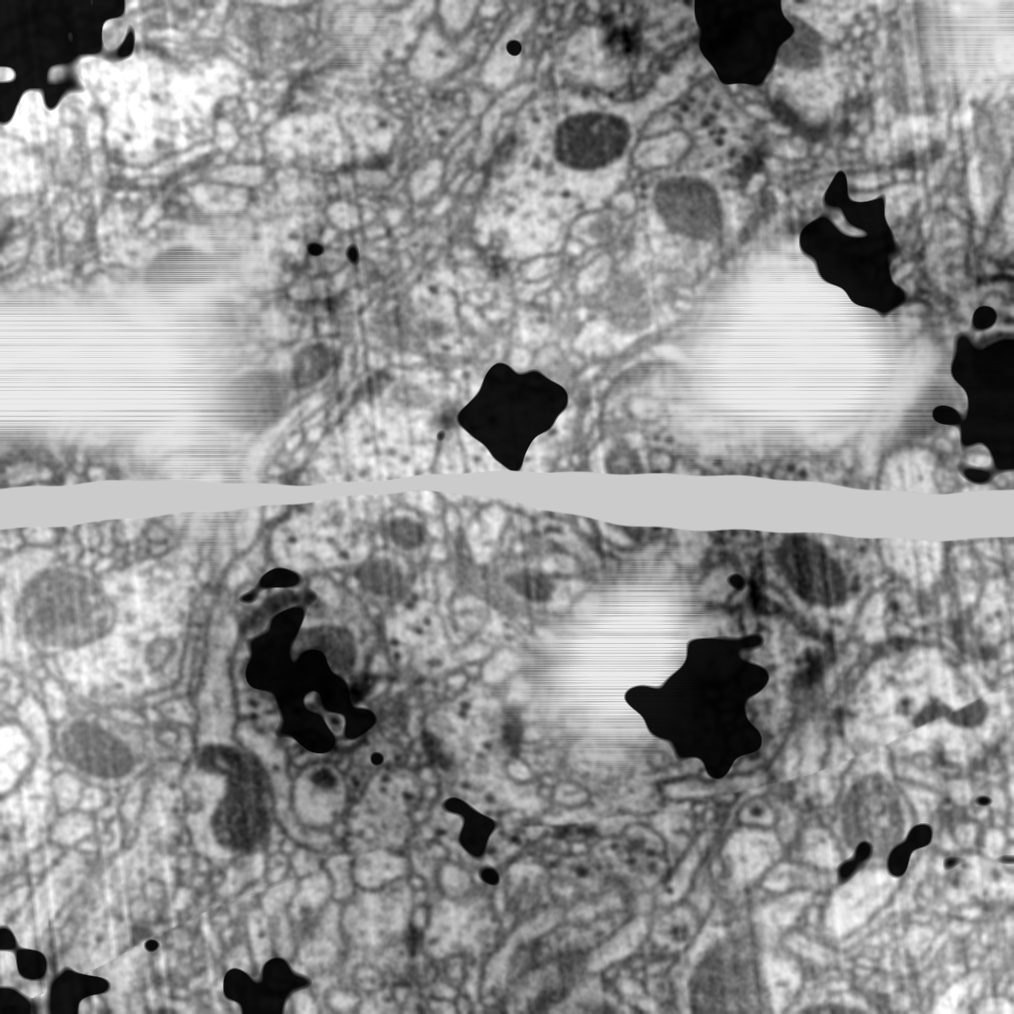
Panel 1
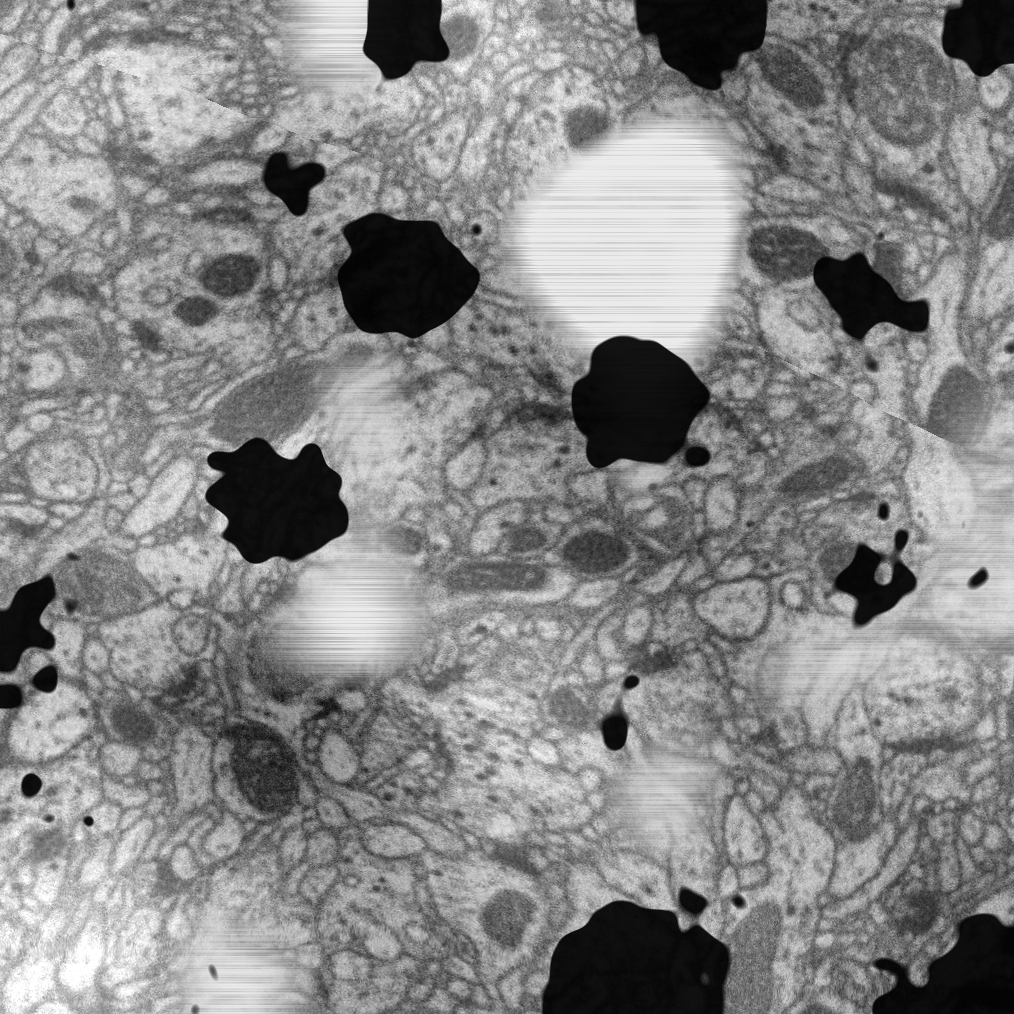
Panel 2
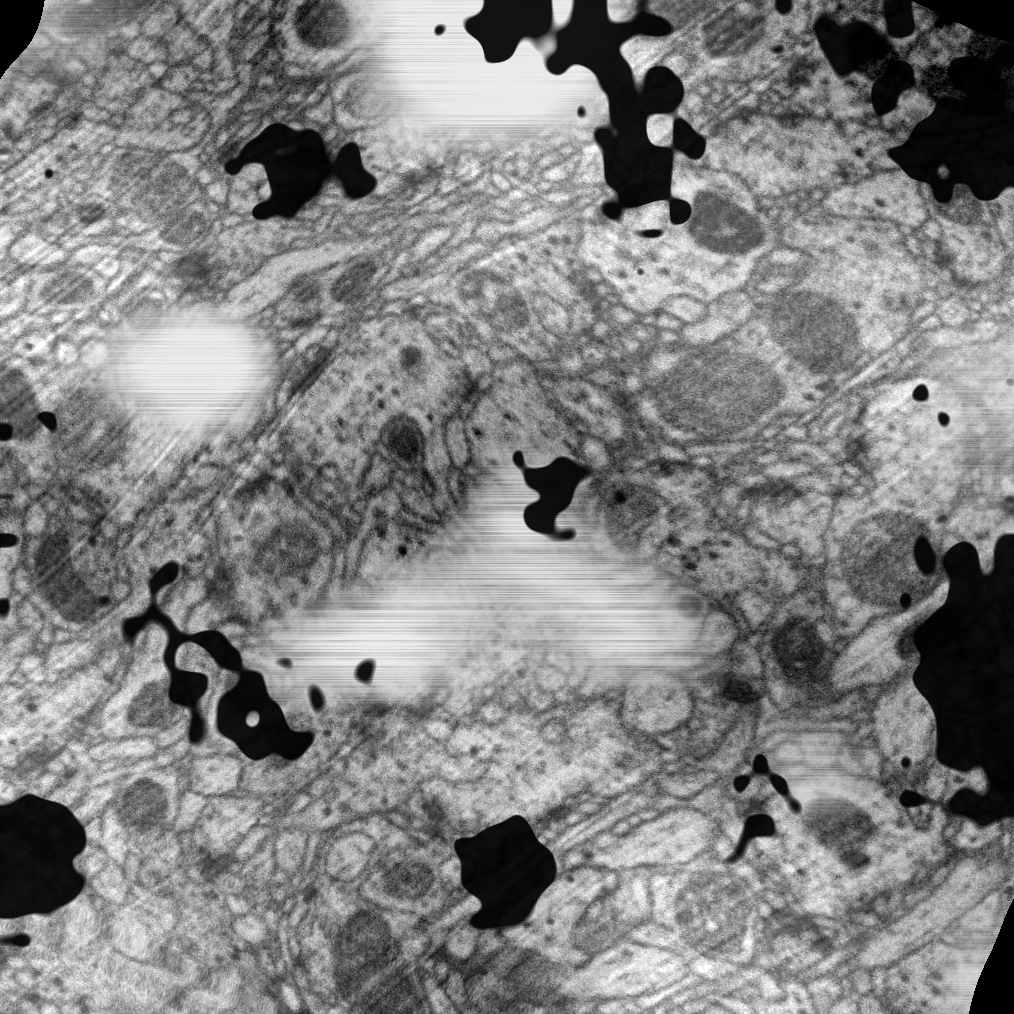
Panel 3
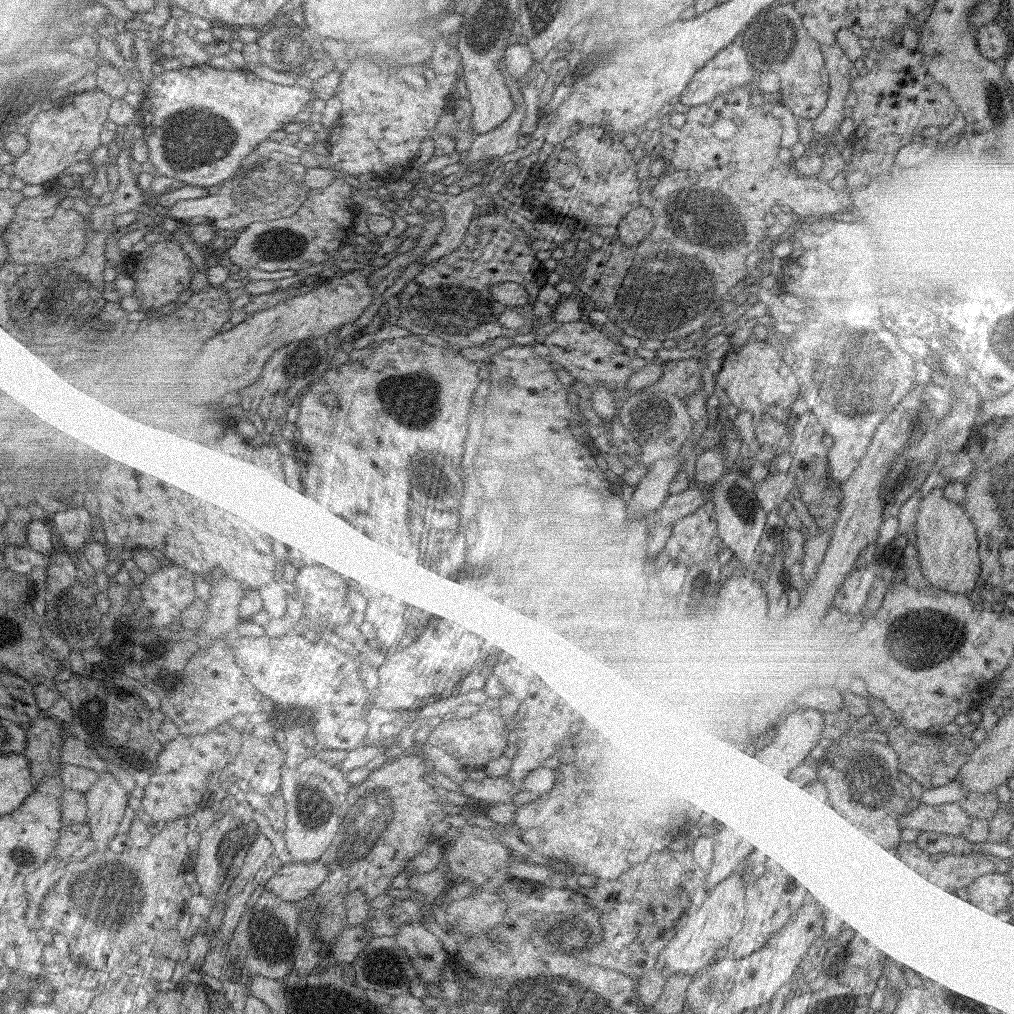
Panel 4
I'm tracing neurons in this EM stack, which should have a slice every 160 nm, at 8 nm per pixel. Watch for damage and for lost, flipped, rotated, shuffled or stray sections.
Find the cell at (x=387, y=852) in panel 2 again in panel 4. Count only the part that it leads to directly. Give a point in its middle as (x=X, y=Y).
(x=295, y=880)

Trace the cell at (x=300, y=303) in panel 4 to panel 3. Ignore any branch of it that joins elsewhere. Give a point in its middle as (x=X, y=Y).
(x=268, y=286)

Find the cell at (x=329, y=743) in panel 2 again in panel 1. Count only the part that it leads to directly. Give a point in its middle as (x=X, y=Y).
(x=322, y=796)

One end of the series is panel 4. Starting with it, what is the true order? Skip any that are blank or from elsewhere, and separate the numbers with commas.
4, 3, 1, 2

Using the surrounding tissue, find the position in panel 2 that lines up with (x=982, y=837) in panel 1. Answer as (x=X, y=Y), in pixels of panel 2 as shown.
(x=957, y=826)

